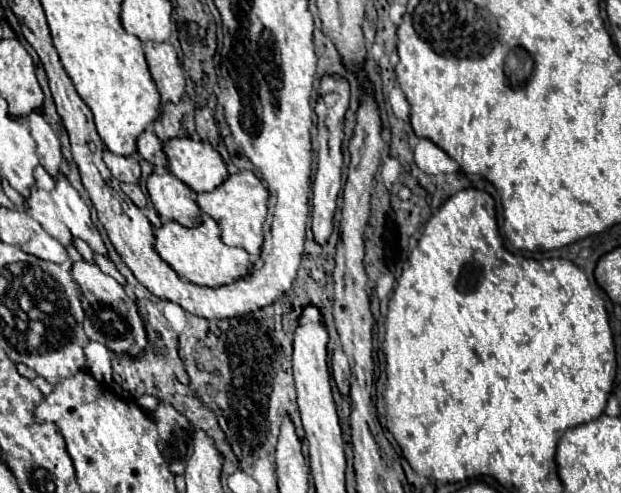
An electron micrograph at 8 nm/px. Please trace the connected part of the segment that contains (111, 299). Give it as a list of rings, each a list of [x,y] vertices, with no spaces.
[[[85,260],[73,264],[73,276],[83,286],[87,294],[83,294],[83,308],[85,316],[89,318],[93,330],[99,334],[97,342],[105,344],[115,354],[127,354],[131,358],[139,356],[147,348],[147,332],[143,326],[143,320],[137,312],[137,302],[131,300],[125,292],[125,288],[111,276],[103,274],[99,266],[89,264]]]

